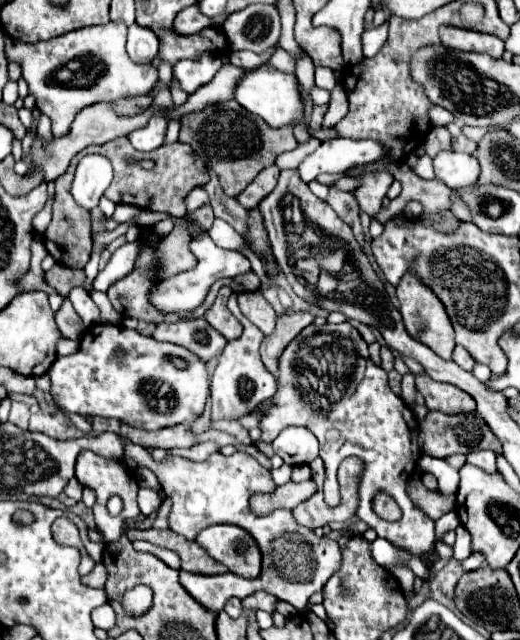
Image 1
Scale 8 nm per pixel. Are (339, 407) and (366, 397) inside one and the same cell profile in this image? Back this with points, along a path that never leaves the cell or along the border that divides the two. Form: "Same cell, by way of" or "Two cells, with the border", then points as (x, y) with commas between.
Same cell, by way of (353, 401)

